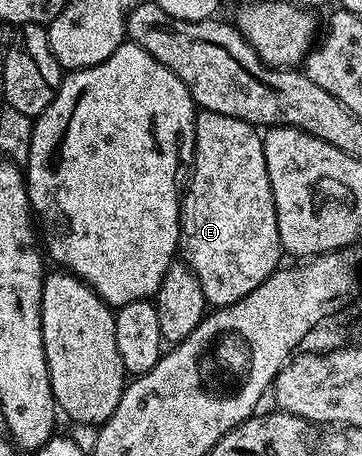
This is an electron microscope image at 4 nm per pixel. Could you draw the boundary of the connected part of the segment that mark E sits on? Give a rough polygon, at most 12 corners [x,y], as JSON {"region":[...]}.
{"region":[[197,111],[178,252],[209,305],[282,264],[261,133]]}

